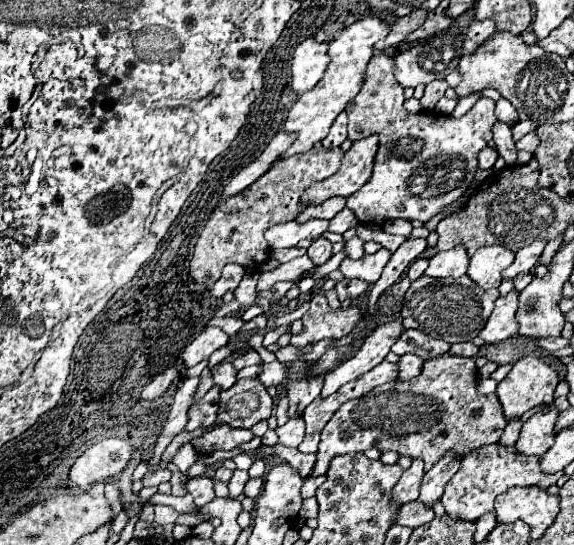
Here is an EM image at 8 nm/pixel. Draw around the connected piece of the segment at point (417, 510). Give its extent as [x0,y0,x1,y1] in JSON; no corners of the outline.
[397,501,435,529]

